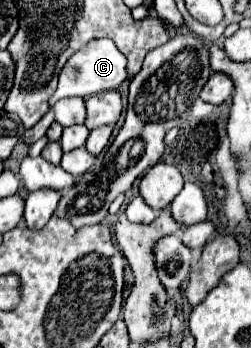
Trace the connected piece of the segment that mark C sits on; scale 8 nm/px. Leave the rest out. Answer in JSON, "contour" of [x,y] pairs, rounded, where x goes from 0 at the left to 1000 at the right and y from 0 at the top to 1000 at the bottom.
{"contour":[[[367,112],[327,141],[311,141],[271,170],[255,198],[239,204],[231,256],[223,256],[215,279],[199,284],[199,296],[215,302],[231,284],[263,284],[263,279],[351,279],[351,273],[382,273],[406,261],[454,261],[502,227],[510,227],[502,164],[470,147],[454,118],[446,112]]]}

